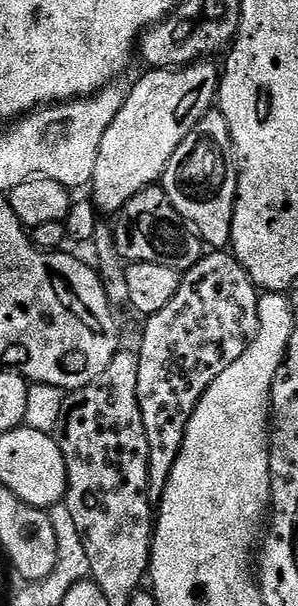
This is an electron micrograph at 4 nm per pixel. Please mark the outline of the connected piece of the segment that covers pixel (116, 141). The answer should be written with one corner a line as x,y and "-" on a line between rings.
200,61
178,69
151,69
146,72
148,75
136,81
135,88
127,91
127,99
121,105
117,117
113,117
113,125
105,129
101,153
97,153
97,169
93,169
89,184
90,198
100,212
122,211
138,191
156,186
162,180
173,153
177,153
177,145
181,145
181,141
185,141
185,137
189,137
195,126
216,106
221,71
213,64
211,61

